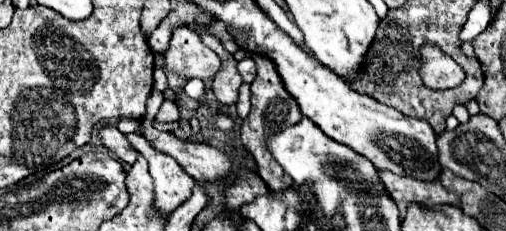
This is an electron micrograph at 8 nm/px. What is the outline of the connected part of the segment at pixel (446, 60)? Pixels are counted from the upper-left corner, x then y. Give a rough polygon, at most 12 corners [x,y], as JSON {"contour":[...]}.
{"contour":[[439,46],[421,48],[421,80],[427,88],[455,88],[463,68]]}

